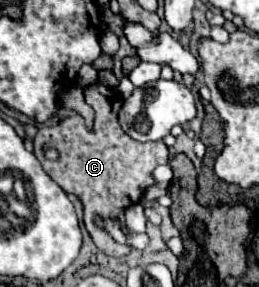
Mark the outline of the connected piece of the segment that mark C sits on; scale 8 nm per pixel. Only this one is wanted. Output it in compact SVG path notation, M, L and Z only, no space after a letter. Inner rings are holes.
M94 83L84 87L84 99L86 103L96 111L94 119L94 131L90 133L84 127L84 119L80 115L66 117L58 125L44 127L38 131L34 139L34 155L40 161L42 169L66 191L78 195L84 205L84 225L94 241L94 245L112 257L124 257L128 255L130 247L118 245L106 231L98 229L92 219L94 215L106 215L106 217L118 217L118 211L124 207L130 207L142 199L142 193L146 187L154 183L154 169L160 163L168 163L168 147L162 141L148 141L148 143L138 143L130 139L118 125L118 111L122 107L122 97L102 85ZM46 141L54 143L60 149L60 159L58 161L48 161L42 153L42 145Z

